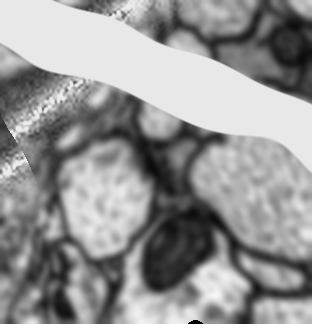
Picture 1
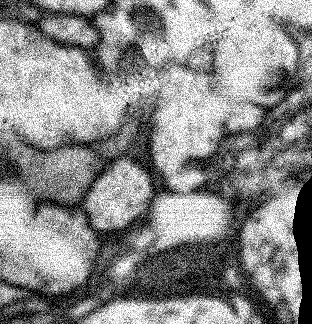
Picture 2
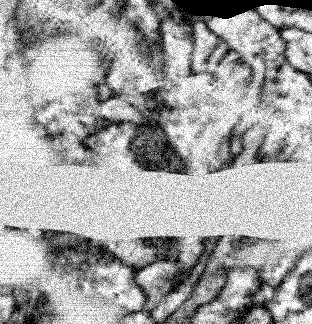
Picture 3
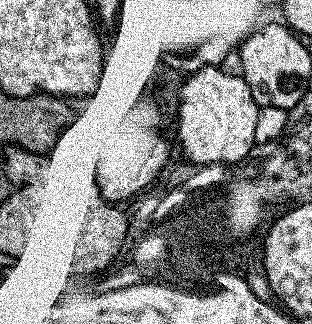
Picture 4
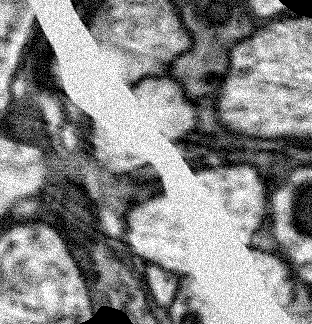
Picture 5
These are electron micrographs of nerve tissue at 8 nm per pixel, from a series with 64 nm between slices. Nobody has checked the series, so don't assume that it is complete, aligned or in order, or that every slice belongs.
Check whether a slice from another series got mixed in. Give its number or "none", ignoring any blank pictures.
3

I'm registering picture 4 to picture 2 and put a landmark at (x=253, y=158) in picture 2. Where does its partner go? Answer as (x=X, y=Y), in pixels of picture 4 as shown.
(x=281, y=166)

